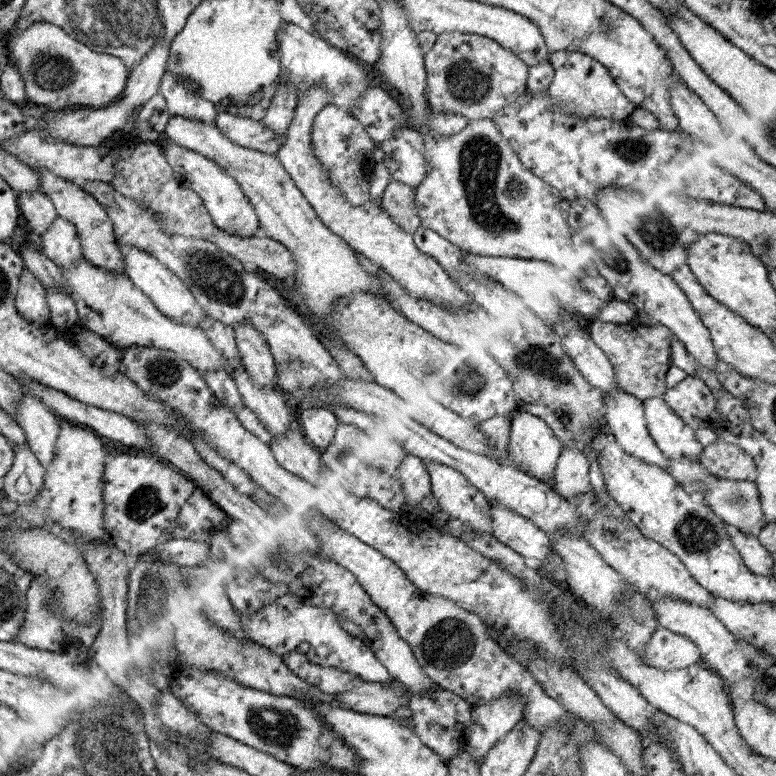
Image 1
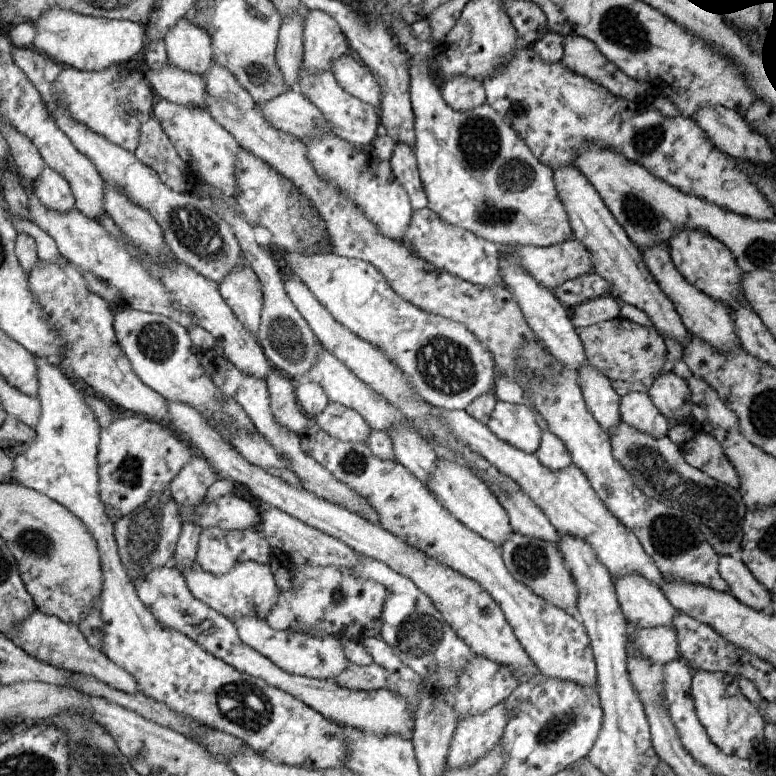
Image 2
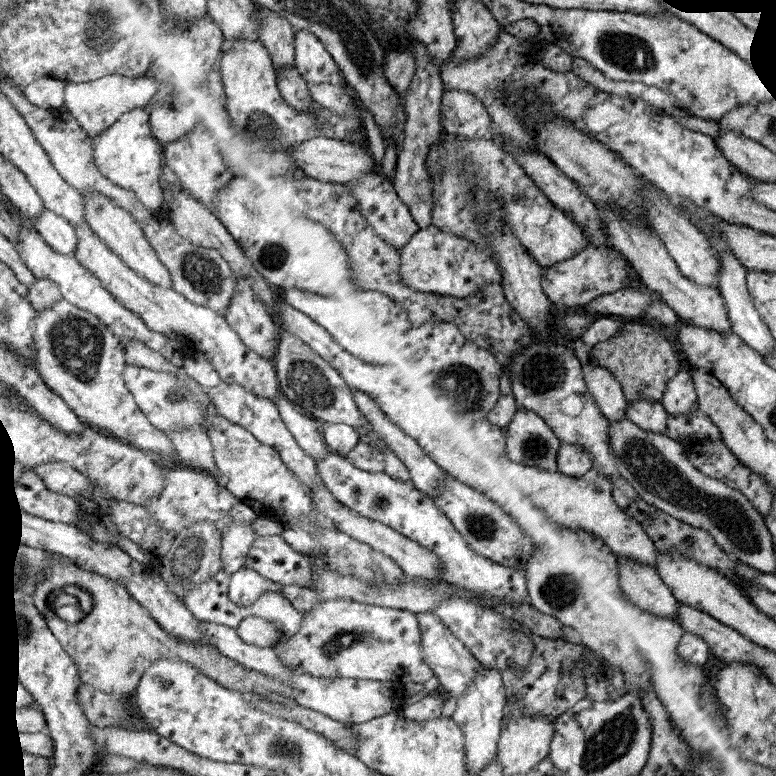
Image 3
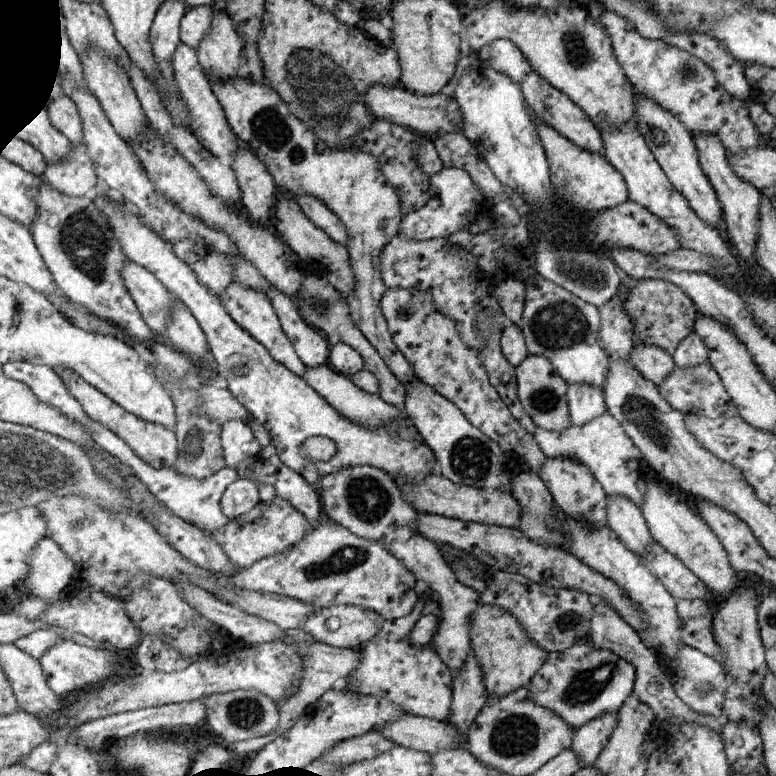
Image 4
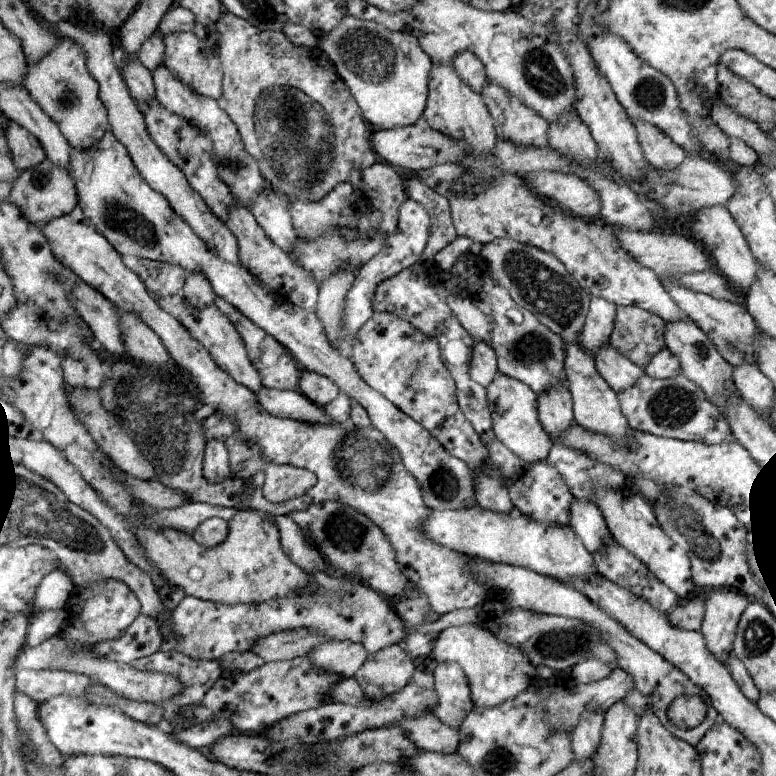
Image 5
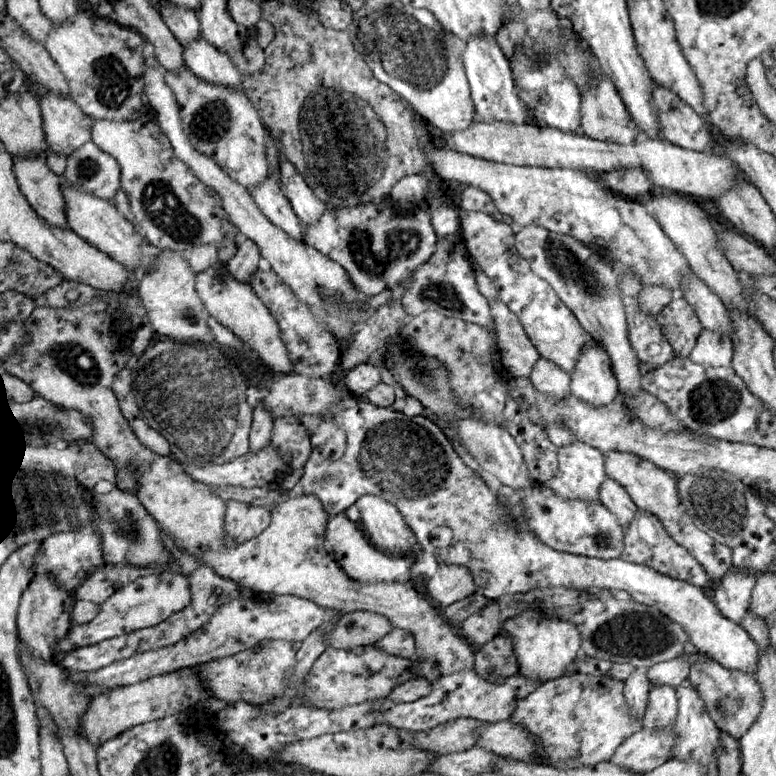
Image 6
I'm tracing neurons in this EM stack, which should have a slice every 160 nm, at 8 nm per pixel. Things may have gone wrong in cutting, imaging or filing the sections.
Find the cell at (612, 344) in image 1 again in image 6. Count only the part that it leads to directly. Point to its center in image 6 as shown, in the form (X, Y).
(679, 320)

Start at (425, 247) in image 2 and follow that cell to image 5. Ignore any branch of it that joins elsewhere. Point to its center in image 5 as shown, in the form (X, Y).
(404, 249)

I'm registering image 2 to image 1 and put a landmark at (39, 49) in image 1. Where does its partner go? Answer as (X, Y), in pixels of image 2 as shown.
(46, 13)

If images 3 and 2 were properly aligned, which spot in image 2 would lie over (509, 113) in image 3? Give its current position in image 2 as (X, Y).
(513, 92)

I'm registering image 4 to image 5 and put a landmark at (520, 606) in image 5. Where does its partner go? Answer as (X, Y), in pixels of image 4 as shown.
(540, 579)

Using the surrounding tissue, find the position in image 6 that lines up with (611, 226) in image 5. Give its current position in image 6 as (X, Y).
(654, 220)

